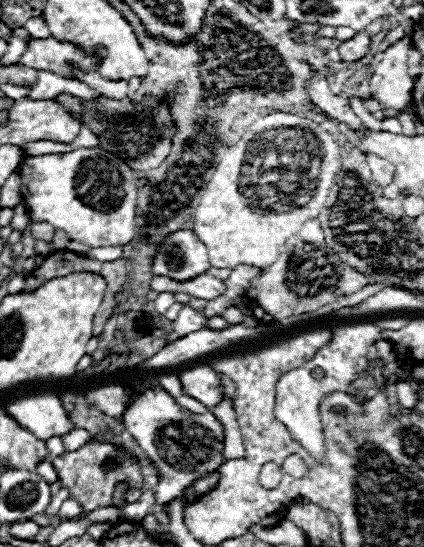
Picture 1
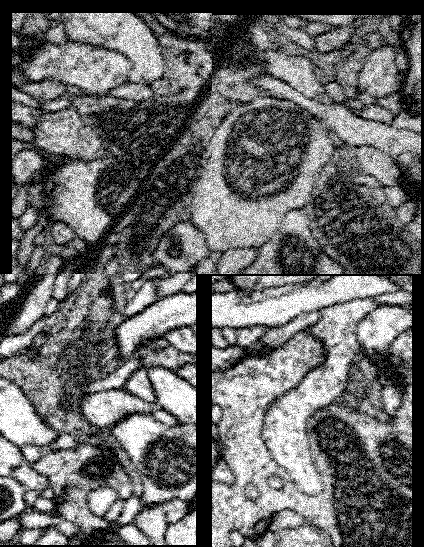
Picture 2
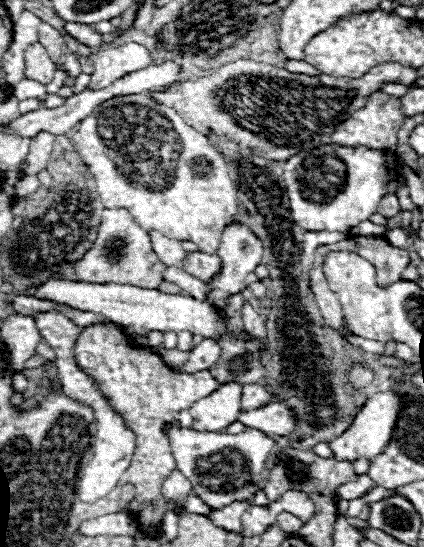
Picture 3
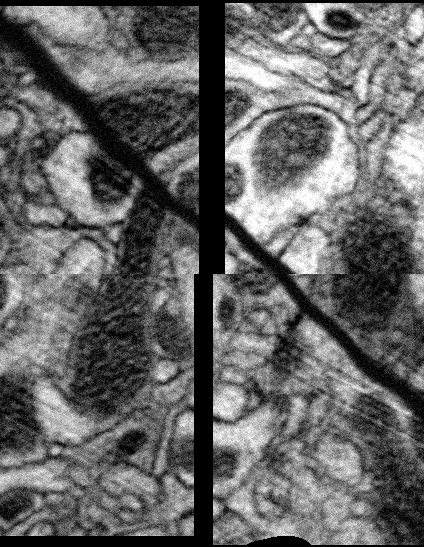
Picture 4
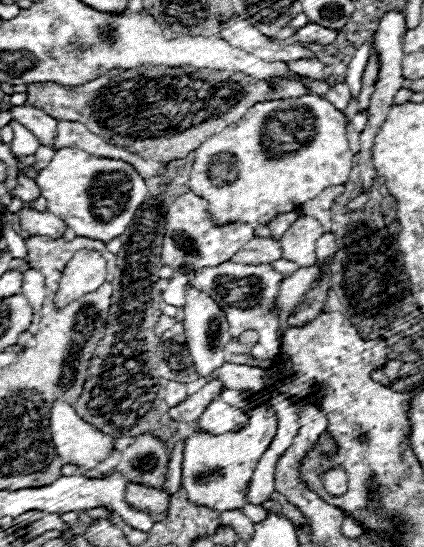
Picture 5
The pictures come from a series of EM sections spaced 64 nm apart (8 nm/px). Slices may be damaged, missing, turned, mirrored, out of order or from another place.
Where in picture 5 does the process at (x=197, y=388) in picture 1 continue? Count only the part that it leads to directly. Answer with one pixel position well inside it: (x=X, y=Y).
(x=219, y=419)

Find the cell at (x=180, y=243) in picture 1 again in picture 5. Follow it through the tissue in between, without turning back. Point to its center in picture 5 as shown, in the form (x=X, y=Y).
(x=205, y=326)

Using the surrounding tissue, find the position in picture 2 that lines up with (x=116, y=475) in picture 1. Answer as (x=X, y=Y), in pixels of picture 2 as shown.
(x=96, y=485)

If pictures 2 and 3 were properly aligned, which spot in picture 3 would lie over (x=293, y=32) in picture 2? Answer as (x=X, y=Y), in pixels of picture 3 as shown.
(x=109, y=31)

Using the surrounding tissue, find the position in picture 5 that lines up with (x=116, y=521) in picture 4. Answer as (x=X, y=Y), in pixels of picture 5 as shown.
(x=127, y=541)

